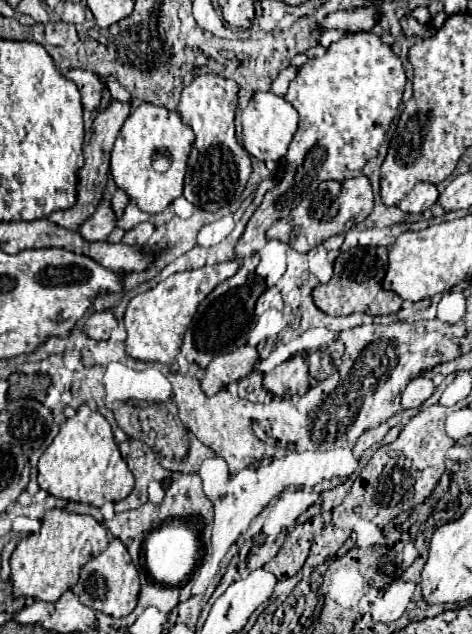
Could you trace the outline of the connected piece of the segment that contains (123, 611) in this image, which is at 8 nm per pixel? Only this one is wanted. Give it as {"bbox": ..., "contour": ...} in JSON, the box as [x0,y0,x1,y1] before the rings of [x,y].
{"bbox":[74,539,140,617],"contour":[[[112,539],[110,545],[106,547],[106,551],[92,557],[82,567],[80,581],[74,585],[74,593],[78,595],[80,603],[84,603],[100,613],[112,615],[112,617],[124,617],[124,615],[132,613],[136,607],[136,601],[138,601],[138,591],[140,591],[138,571],[120,539]]]}

